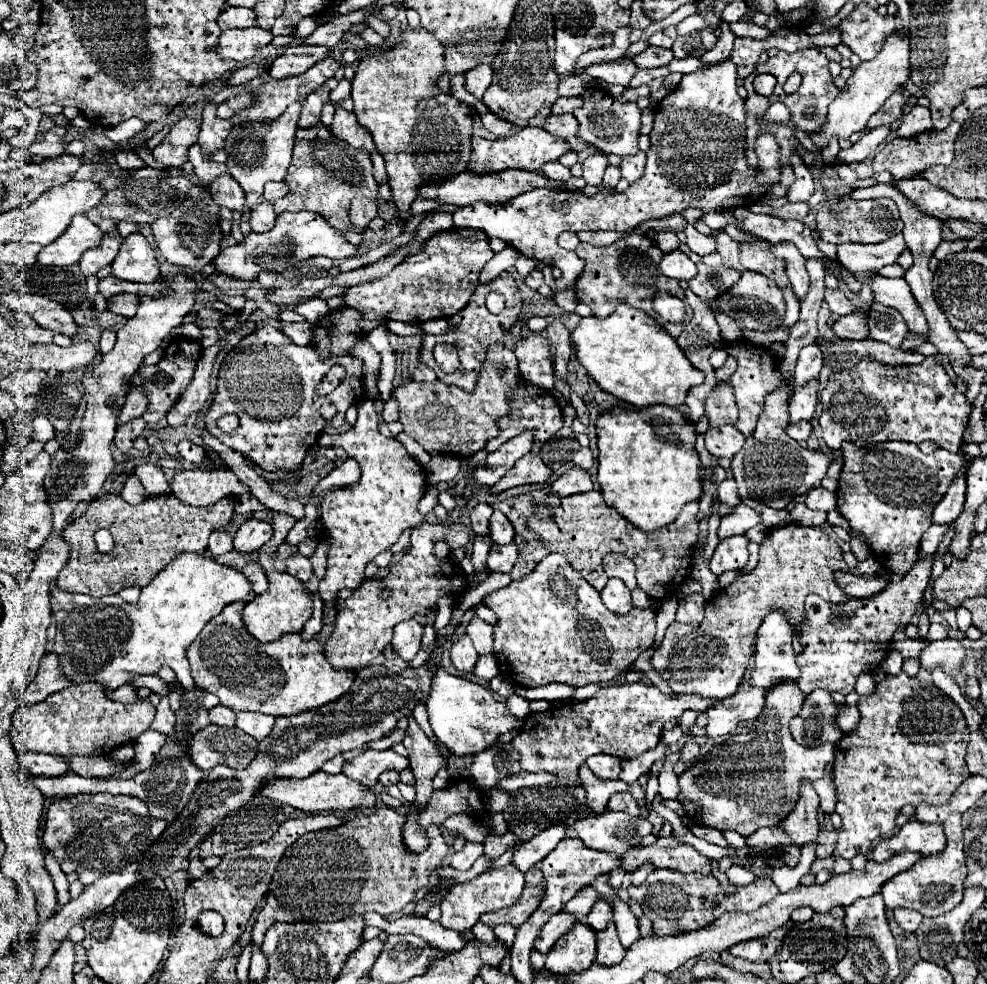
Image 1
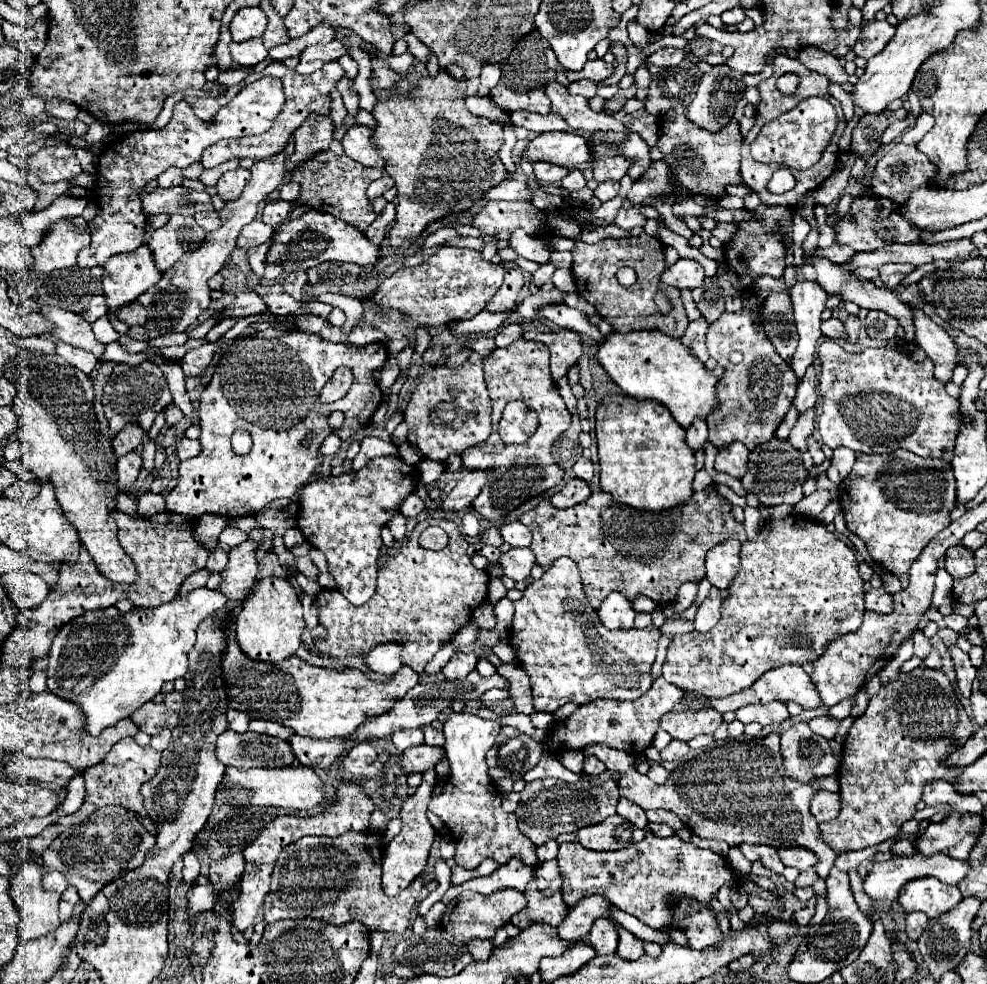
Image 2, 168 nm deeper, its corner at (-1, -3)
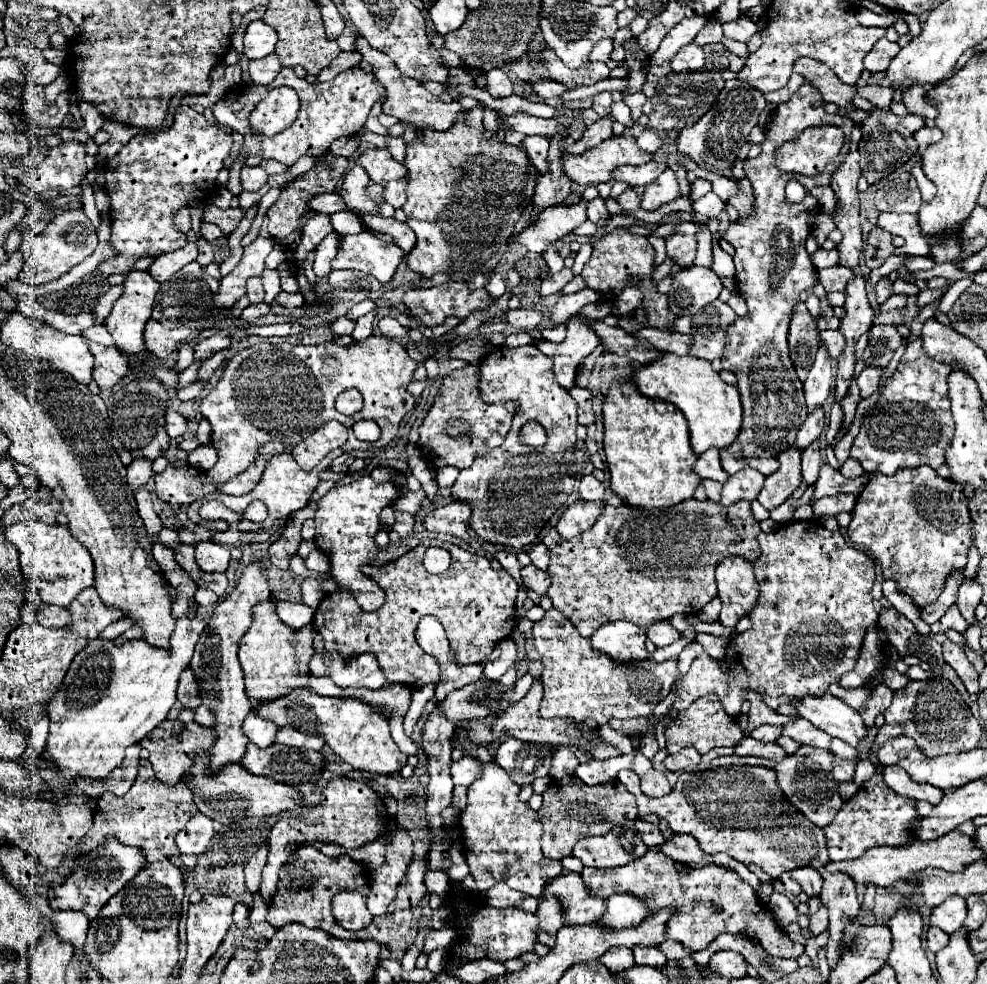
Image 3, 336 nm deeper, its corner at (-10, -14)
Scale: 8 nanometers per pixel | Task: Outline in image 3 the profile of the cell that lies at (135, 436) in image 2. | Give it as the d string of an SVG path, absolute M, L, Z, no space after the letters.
M138 458L136 462L132 462L128 466L126 480L128 480L128 486L132 490L136 490L136 488L144 486L150 476L152 476L152 462L148 462L148 458Z

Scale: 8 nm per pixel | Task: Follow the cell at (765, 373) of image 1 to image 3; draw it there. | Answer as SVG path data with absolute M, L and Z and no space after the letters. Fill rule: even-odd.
M804 82L802 88L786 102L778 104L772 116L772 122L766 130L766 140L762 144L762 154L758 158L744 162L746 178L752 184L754 210L748 216L740 216L734 224L726 228L722 238L734 246L734 264L736 264L736 282L738 292L746 300L748 312L742 318L736 318L726 330L726 348L722 356L722 366L732 370L738 378L738 392L742 396L744 422L738 438L720 452L722 468L728 476L736 474L744 466L752 466L760 474L768 476L778 470L778 454L788 450L794 440L804 416L808 410L804 406L802 382L796 376L792 360L788 356L788 324L794 312L794 306L800 302L800 294L812 290L818 282L816 266L810 262L810 256L804 248L806 236L812 230L814 216L818 212L818 200L810 194L814 186L828 186L836 166L842 162L840 154L828 162L824 172L818 178L809 178L801 174L782 172L774 166L776 150L790 140L796 140L802 130L812 126L838 126L846 134L844 146L850 144L848 136L854 128L854 122L840 114L826 114L822 108L822 96ZM795 178L808 190L806 198L798 204L785 200L787 181Z

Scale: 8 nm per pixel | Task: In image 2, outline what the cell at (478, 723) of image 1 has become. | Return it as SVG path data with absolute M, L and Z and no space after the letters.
M449 713L443 723L445 735L445 753L451 765L451 777L445 791L431 799L429 811L435 813L455 837L469 839L469 841L455 841L457 851L455 859L465 869L475 869L485 857L493 857L497 863L507 863L511 857L523 859L527 865L537 865L535 845L521 835L517 829L517 819L513 813L505 813L501 807L501 799L497 797L497 789L487 779L487 763L485 753L495 743L501 725L495 721L481 719L479 715L471 713Z

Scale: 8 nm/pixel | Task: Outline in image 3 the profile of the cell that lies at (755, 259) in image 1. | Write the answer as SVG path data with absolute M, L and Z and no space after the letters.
M746 178L736 180L736 182L738 182L738 192L728 198L728 204L736 206L736 210L738 210L740 214L750 214L750 212L752 212L752 206L754 206L750 182L748 182Z

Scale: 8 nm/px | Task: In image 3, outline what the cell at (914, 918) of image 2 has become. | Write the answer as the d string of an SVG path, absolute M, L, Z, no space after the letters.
M928 928L928 936L926 936L926 946L928 946L928 950L930 952L940 952L946 944L948 944L948 940L950 940L950 936L946 934L946 932L942 932L940 928Z

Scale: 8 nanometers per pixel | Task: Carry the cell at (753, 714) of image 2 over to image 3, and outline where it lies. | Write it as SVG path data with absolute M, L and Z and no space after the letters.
M796 718L792 720L790 724L784 726L784 736L790 736L802 744L810 744L810 746L816 746L816 748L824 748L824 750L830 750L830 736L816 728L810 720L806 718Z

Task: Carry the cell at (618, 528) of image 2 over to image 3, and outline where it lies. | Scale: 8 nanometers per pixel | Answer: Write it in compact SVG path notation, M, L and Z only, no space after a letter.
M612 496L606 500L604 514L598 518L596 526L586 530L580 538L564 540L550 528L544 536L544 544L550 548L552 566L548 574L552 578L552 586L548 596L556 610L560 610L576 630L590 638L602 624L610 624L616 620L626 620L642 630L650 624L668 620L674 614L696 614L700 612L712 598L716 598L716 582L714 570L726 556L748 556L750 562L760 558L758 536L760 526L752 516L750 502L738 502L736 506L720 506L712 500L698 502L694 498L680 502L672 508L664 510L642 510L632 508L622 498Z

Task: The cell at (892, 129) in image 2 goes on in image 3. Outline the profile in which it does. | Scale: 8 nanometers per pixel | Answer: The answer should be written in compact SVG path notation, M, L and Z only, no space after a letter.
M924 126L922 130L916 132L916 142L918 142L918 146L920 146L920 152L922 152L928 144L938 142L940 138L942 138L942 132L940 132L936 126Z

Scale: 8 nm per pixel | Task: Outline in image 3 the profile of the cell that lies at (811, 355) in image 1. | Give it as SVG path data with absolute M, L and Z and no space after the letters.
M824 408L808 414L808 418L804 420L802 428L798 430L798 436L796 436L796 442L794 446L798 450L804 450L808 448L814 440L818 440L818 436L824 432L824 426L826 426L826 420L824 420Z

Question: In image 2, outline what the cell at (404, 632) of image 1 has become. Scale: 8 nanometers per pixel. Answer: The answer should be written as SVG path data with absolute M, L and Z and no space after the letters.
M399 641L383 643L383 645L377 645L369 655L365 655L365 661L369 669L375 673L395 675L401 667L401 653L403 653L403 643Z

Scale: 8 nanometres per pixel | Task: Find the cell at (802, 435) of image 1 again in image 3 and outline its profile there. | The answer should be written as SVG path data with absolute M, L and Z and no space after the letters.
M826 464L820 468L818 480L814 482L814 496L810 500L810 506L816 500L820 500L822 496L836 496L836 494L844 494L844 492L860 494L860 490L870 482L870 478L872 478L870 472L864 472L862 476L856 476L856 478L844 478L838 470L834 470Z

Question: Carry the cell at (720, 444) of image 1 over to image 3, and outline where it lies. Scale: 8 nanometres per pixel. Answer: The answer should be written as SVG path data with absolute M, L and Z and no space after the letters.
M744 468L726 480L720 504L730 506L740 500L756 500L762 486L764 486L764 476L752 468Z

